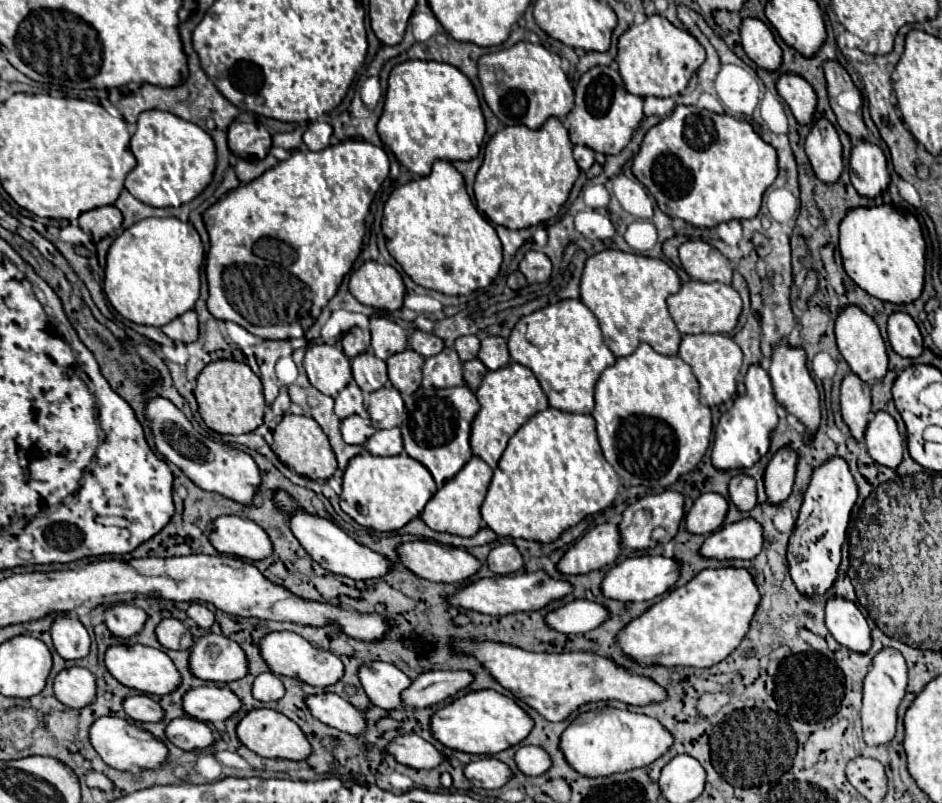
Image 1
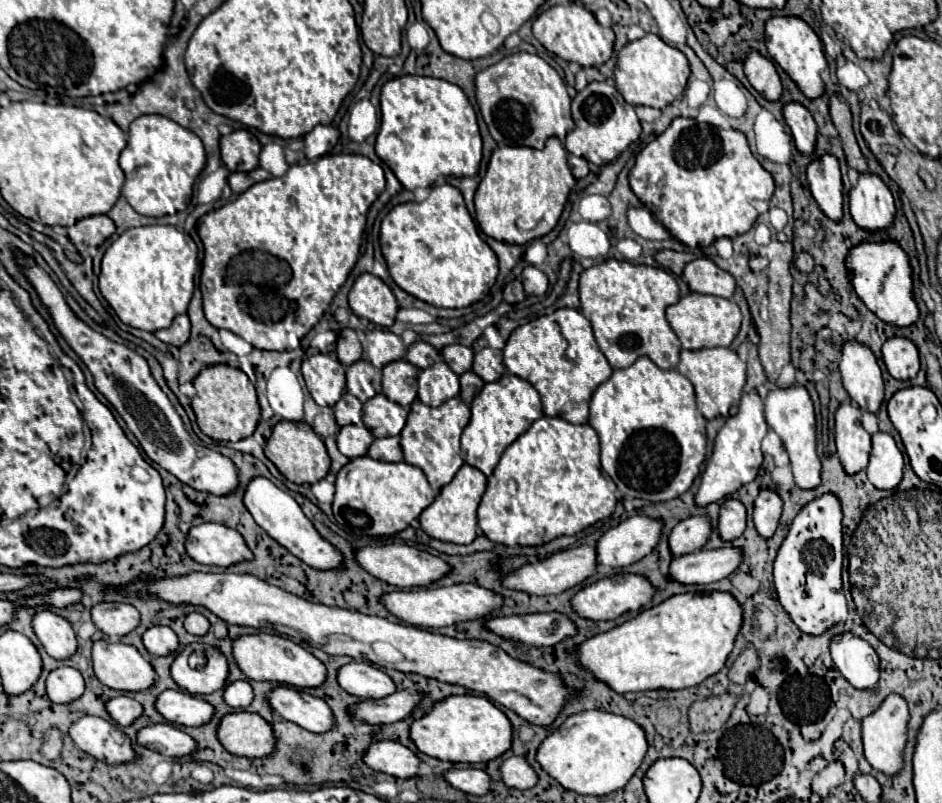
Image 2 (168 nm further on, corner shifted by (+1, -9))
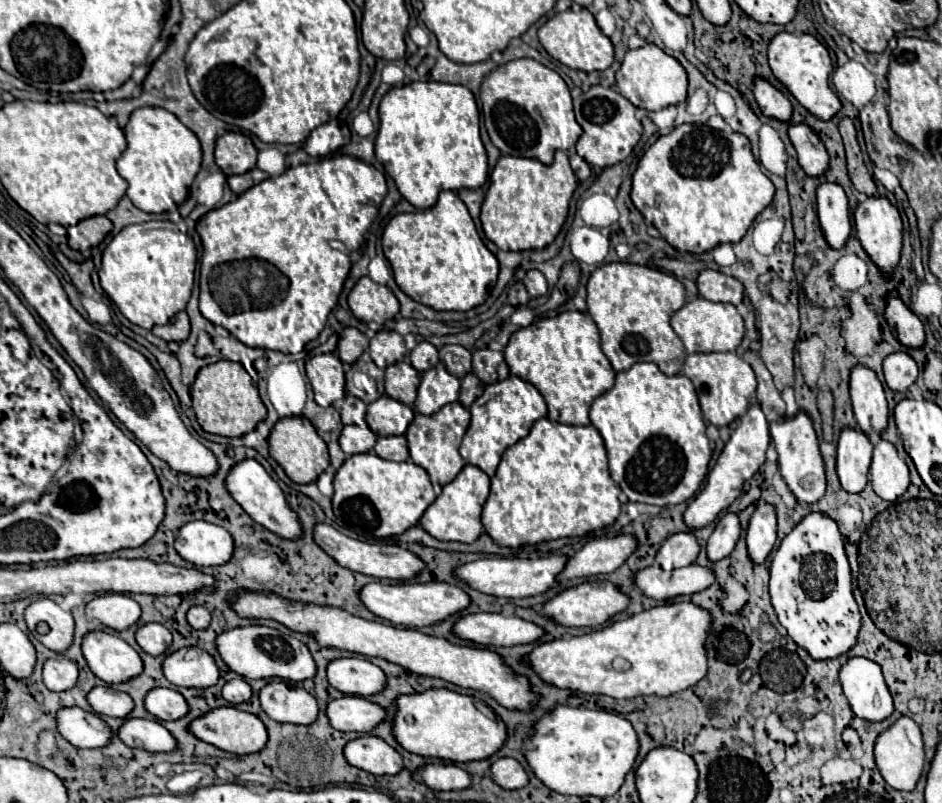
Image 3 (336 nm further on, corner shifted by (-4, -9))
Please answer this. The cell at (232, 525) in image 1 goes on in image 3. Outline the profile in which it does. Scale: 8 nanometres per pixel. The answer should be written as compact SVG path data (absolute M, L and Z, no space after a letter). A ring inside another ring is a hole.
M193 520L179 528L175 536L175 550L197 568L219 566L229 562L233 554L233 538L217 524Z

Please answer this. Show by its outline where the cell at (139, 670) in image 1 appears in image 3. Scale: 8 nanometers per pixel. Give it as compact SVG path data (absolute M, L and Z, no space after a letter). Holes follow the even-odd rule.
M93 630L83 636L83 658L91 672L105 684L119 684L141 674L139 654L119 636Z

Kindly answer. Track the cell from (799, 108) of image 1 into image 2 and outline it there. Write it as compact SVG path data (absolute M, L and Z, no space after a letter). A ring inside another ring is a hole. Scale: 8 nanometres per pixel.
M788 102L784 106L784 118L792 130L796 148L802 154L812 154L816 144L816 120L812 118L810 110L804 108L800 102Z

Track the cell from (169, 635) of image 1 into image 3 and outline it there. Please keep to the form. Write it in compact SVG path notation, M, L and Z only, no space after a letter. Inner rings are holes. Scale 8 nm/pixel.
M145 624L135 632L135 640L143 652L151 656L165 654L171 646L171 632L163 624Z

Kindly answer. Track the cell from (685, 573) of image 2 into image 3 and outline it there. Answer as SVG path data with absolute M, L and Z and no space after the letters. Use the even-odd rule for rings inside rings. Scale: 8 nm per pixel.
M653 564L639 570L633 576L633 584L641 590L643 596L653 600L669 600L683 594L695 594L713 584L713 572L709 568L691 564L689 568L677 568L665 572L661 566Z

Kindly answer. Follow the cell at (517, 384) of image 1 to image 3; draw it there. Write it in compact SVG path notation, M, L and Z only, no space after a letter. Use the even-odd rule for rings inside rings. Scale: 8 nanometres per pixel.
M509 376L501 382L485 386L483 394L471 404L469 412L471 412L471 424L461 442L461 456L467 464L479 466L487 476L495 476L501 454L517 440L525 438L533 422L547 416L547 404L533 384L517 376Z

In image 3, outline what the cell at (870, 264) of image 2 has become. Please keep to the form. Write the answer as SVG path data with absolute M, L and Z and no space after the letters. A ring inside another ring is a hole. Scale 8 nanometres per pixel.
M891 292L887 296L887 308L885 308L885 320L895 334L895 338L905 348L921 348L925 344L925 328L923 322L901 302L897 292Z

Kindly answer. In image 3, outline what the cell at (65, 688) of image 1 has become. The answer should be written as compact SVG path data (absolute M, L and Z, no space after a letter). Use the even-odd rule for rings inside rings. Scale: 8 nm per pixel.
M51 658L43 664L43 682L49 690L61 692L77 682L77 666L67 658Z

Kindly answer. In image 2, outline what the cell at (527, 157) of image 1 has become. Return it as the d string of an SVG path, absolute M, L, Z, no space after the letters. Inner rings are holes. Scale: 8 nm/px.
M550 136L542 150L528 146L500 146L492 152L486 174L476 190L476 222L486 236L492 236L506 244L526 244L530 240L542 238L556 226L574 184L576 178L572 176L568 166L568 152L556 136Z

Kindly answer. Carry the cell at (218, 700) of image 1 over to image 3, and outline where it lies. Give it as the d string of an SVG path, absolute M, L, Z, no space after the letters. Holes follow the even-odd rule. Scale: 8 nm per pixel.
M153 688L145 696L145 708L159 720L177 720L187 714L185 698L173 688Z

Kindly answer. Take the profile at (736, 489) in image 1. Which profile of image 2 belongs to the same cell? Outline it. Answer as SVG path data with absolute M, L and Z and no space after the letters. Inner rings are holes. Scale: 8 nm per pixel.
M728 498L720 508L720 520L718 520L722 540L730 542L738 538L744 532L744 528L746 528L746 506L736 498Z

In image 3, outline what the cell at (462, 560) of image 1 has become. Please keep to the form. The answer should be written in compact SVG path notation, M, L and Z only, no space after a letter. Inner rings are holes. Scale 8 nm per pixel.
M317 522L313 526L313 540L315 544L325 550L327 556L331 556L339 566L349 568L353 572L361 572L361 574L369 574L375 578L387 578L387 580L409 580L413 578L417 572L423 570L423 562L409 550L397 546L397 544L369 544L369 542L361 542L355 538L349 538L345 534L341 534L339 530L335 530L333 526L325 524L325 522Z

